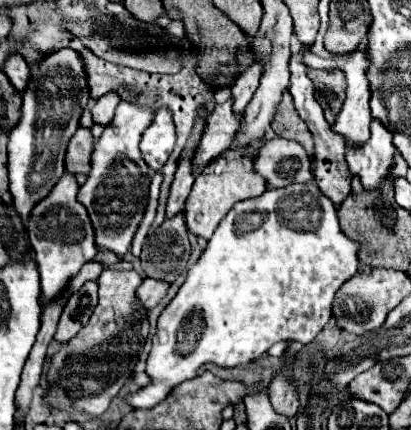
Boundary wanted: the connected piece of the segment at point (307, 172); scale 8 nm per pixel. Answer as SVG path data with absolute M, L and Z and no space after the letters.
M271 139L255 153L253 171L265 177L269 189L281 189L291 183L307 183L313 179L305 149L287 139Z

